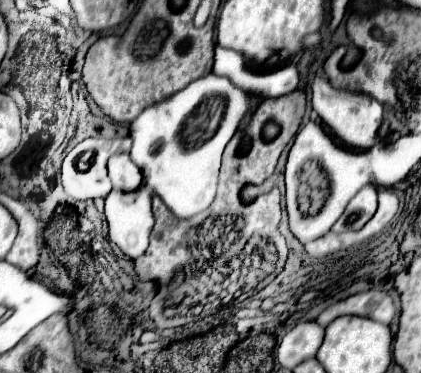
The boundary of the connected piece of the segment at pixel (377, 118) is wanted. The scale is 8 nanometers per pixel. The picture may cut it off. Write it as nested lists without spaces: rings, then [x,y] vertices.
[[[314,79],[312,83],[312,105],[318,117],[340,137],[346,145],[354,149],[370,149],[376,143],[378,129],[382,123],[382,105],[364,93],[332,89],[326,79]]]

